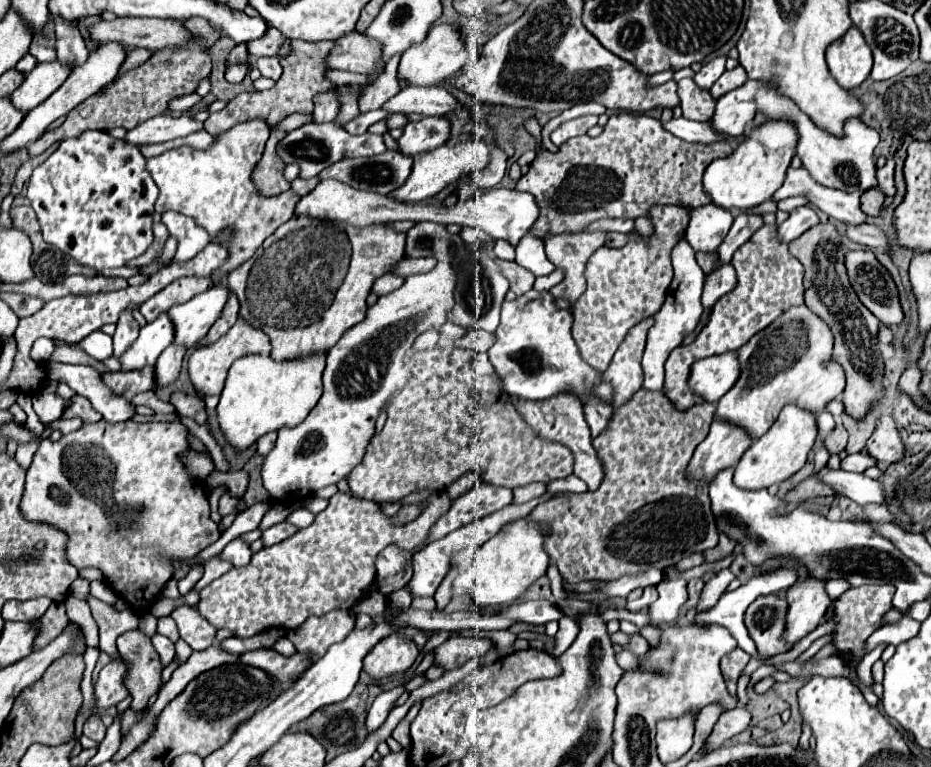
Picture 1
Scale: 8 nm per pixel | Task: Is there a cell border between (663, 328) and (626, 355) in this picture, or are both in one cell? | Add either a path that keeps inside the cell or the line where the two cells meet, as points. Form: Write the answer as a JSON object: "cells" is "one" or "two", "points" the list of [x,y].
{"cells":"two","points":[[642,388],[643,373],[641,360],[643,350],[646,346],[648,331],[651,329],[651,324],[653,324],[653,318]]}

